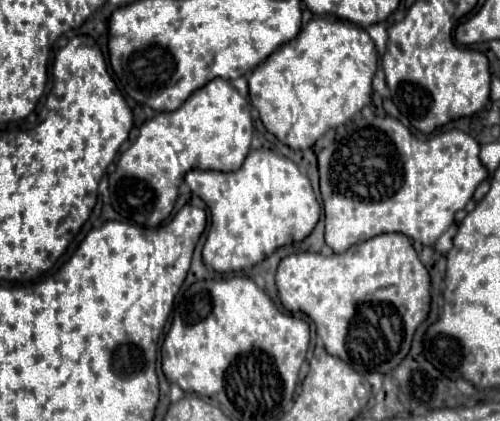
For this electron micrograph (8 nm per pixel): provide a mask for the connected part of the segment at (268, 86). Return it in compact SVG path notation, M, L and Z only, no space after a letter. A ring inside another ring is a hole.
M313 17L293 39L249 75L249 97L269 133L295 151L315 145L327 131L371 105L377 49L363 27L331 17Z

